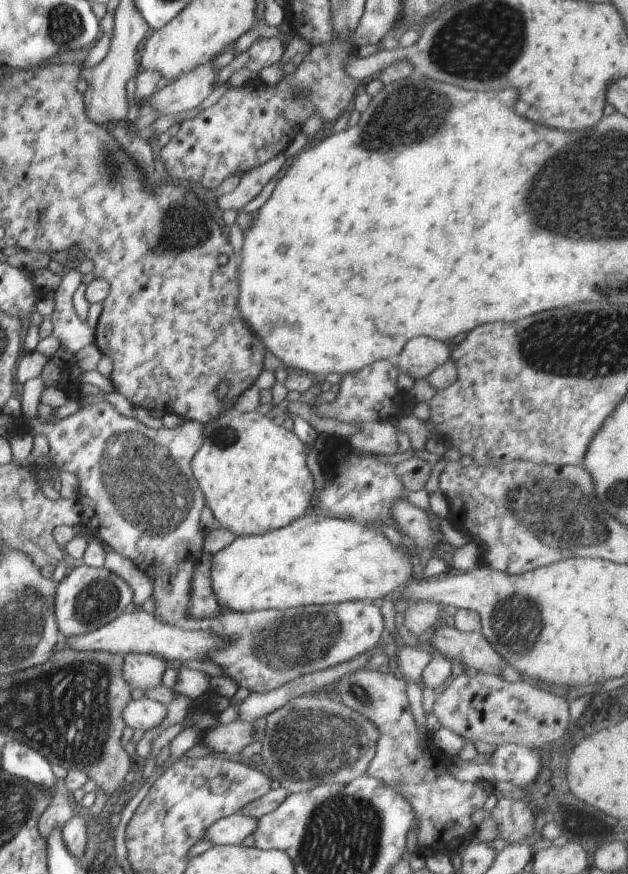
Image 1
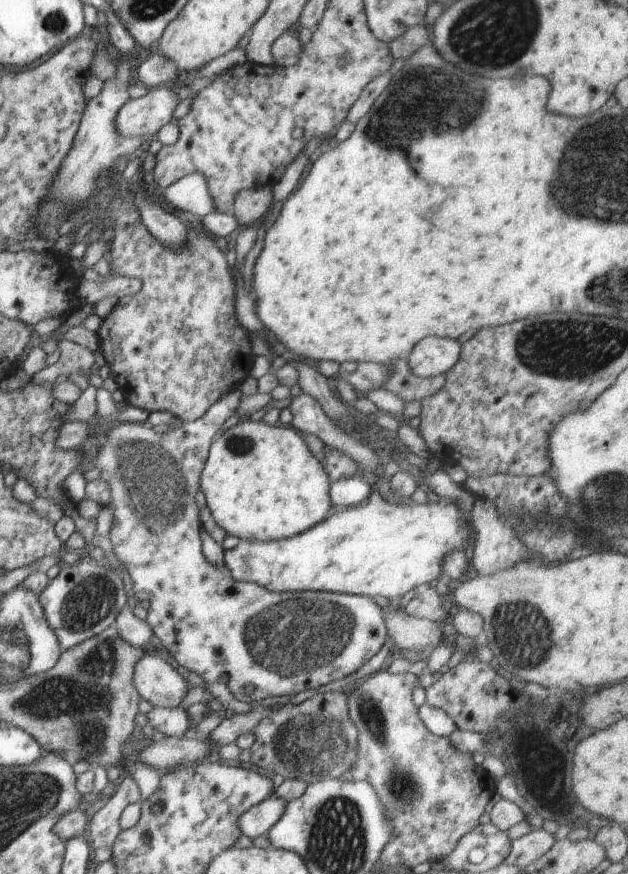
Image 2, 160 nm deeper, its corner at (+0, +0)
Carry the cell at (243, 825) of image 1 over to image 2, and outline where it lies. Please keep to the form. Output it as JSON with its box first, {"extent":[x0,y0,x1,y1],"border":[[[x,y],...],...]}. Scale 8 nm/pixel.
{"extent":[238,793,287,838],"border":[[[272,793],[266,800],[247,810],[238,819],[239,827],[244,836],[257,838],[267,832],[280,820],[287,807],[287,800]]]}

